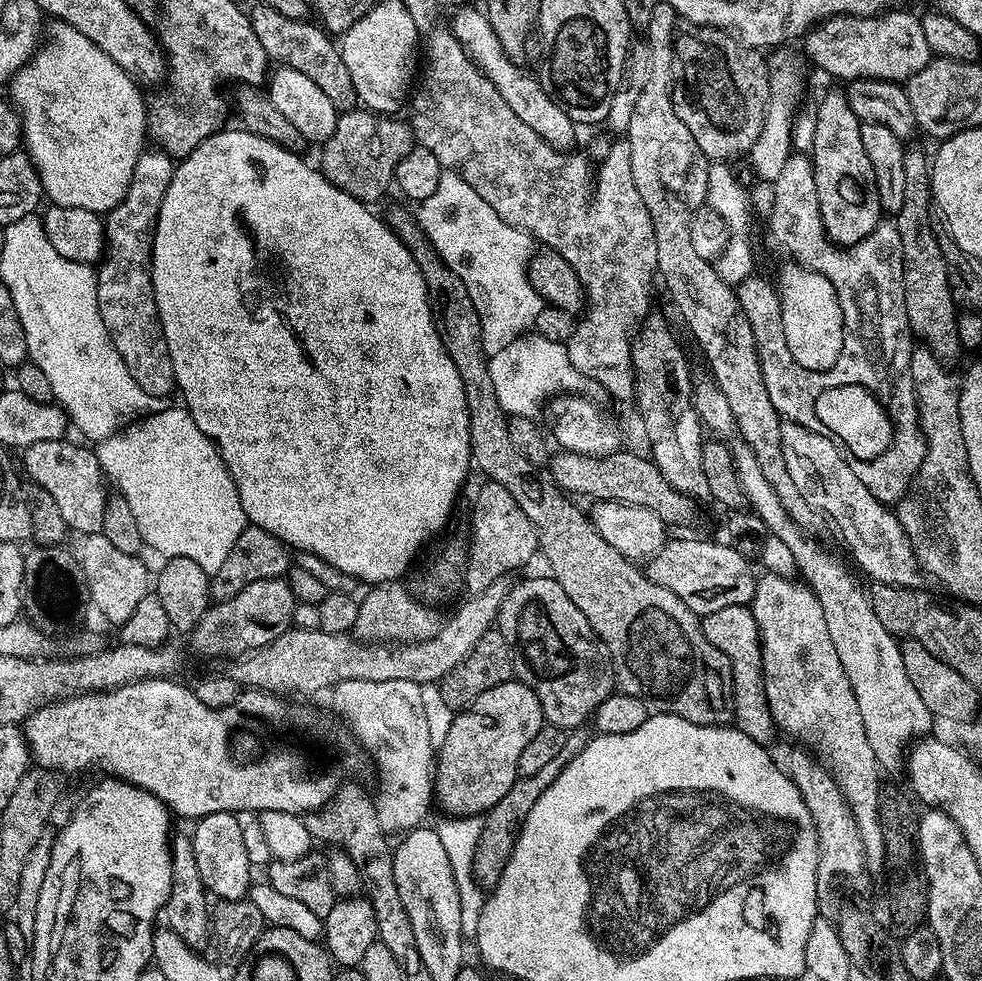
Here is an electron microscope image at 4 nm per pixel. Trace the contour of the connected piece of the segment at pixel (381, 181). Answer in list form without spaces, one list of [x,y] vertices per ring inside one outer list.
[[[355,108],[341,113],[337,117],[334,132],[321,147],[323,150],[318,162],[325,178],[356,200],[374,204],[374,201],[381,198],[388,186],[391,187],[398,162],[416,146],[411,125],[407,121],[402,122],[396,119],[400,118],[383,116],[364,108]]]

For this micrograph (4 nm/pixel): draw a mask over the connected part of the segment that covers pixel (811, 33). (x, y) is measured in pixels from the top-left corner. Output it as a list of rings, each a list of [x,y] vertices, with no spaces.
[[[889,10],[880,12],[876,16],[831,16],[819,24],[808,29],[803,37],[803,55],[813,60],[824,72],[837,76],[841,82],[850,80],[890,80],[893,82],[906,82],[922,66],[926,66],[934,59],[930,46],[926,46],[926,33],[920,25],[921,17],[912,12]]]

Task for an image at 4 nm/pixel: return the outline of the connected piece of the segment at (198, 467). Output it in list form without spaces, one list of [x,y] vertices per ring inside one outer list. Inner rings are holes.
[[[170,406],[145,416],[99,441],[94,451],[105,477],[114,488],[116,483],[115,491],[130,502],[130,510],[134,510],[134,518],[138,518],[138,530],[145,545],[161,552],[161,557],[190,558],[198,562],[202,570],[214,574],[222,562],[226,562],[226,554],[234,550],[234,542],[238,542],[242,530],[249,527],[248,515],[242,510],[242,498],[238,498],[234,478],[228,472],[220,451],[209,436],[198,430],[198,422],[194,422],[183,406]]]

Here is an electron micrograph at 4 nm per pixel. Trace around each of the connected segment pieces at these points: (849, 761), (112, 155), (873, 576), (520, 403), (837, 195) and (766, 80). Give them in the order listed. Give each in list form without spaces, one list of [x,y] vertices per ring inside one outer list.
[[[769,571],[763,575],[757,579],[756,597],[750,607],[760,629],[764,689],[773,723],[777,729],[784,731],[785,728],[789,737],[811,746],[822,757],[852,808],[869,873],[876,874],[886,864],[882,826],[879,825],[882,772],[874,758],[874,750],[870,750],[866,726],[862,726],[858,698],[854,698],[850,678],[846,678],[846,670],[842,670],[838,650],[834,650],[834,638],[830,638],[830,630],[826,627],[826,614],[822,614],[822,605],[811,588],[790,576]]]
[[[53,19],[51,25],[46,28],[46,39],[37,48],[35,54],[31,56],[28,63],[24,64],[16,71],[15,76],[10,81],[10,89],[12,88],[11,103],[20,114],[22,121],[22,144],[28,153],[28,157],[32,160],[32,165],[38,170],[40,175],[40,185],[44,188],[44,196],[63,208],[77,208],[78,210],[90,210],[107,214],[112,211],[114,206],[118,206],[118,202],[122,202],[122,198],[126,198],[126,190],[132,181],[134,174],[134,166],[138,162],[140,153],[146,148],[146,133],[148,131],[148,104],[146,96],[142,91],[141,85],[137,83],[133,76],[126,70],[122,70],[122,66],[118,66],[118,62],[114,62],[114,58],[110,58],[110,54],[106,54],[106,50],[98,50],[98,46],[94,46],[94,42],[90,42],[90,38],[86,38],[86,34],[82,34],[79,30],[74,30],[74,26],[70,26],[66,22]]]
[[[791,422],[781,423],[780,429],[782,458],[786,458],[790,479],[794,486],[798,486],[802,498],[806,498],[806,502],[810,502],[817,513],[824,515],[825,512],[832,519],[833,526],[844,535],[844,544],[852,555],[851,563],[861,573],[864,571],[869,581],[877,584],[893,584],[895,588],[920,588],[922,569],[895,511],[874,498],[866,486],[862,486],[862,481],[854,475],[850,466],[846,466],[842,454],[828,437]]]
[[[525,334],[520,336],[510,346],[502,346],[502,350],[491,353],[488,357],[490,366],[490,378],[494,382],[494,394],[498,394],[498,402],[502,410],[509,417],[526,416],[529,418],[539,417],[540,403],[548,400],[551,396],[559,397],[561,394],[576,394],[580,387],[586,384],[584,376],[574,366],[568,357],[568,349],[564,344],[550,342],[550,338],[539,334]]]
[[[843,91],[828,92],[814,110],[814,140],[810,151],[818,210],[824,233],[833,244],[849,248],[870,234],[881,223],[882,209],[874,170],[862,146],[861,121],[850,110]]]
[[[688,26],[677,35],[674,41],[676,63],[672,70],[672,101],[674,110],[682,122],[686,122],[686,130],[694,134],[694,142],[702,150],[702,154],[712,162],[728,162],[739,156],[747,157],[751,153],[754,142],[762,134],[766,106],[770,98],[770,78],[768,77],[768,60],[763,51],[747,48],[737,40],[731,32],[723,32],[717,28],[697,28]]]

